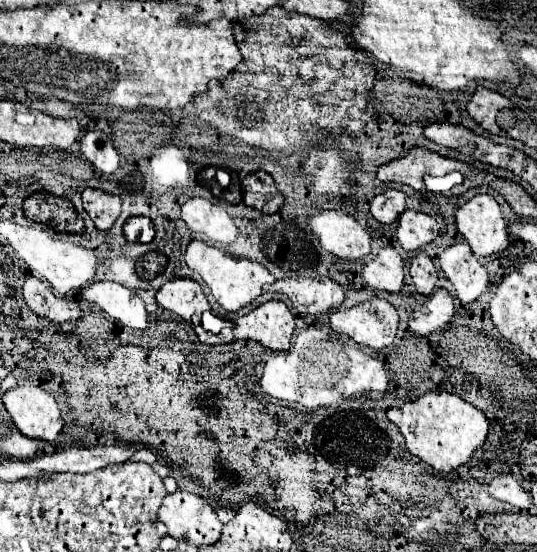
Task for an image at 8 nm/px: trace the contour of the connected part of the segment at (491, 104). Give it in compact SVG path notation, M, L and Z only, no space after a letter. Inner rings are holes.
M479 86L469 100L467 112L483 130L487 130L491 134L501 134L501 128L497 126L495 120L497 120L497 112L503 108L511 108L509 98L501 96L499 92Z

